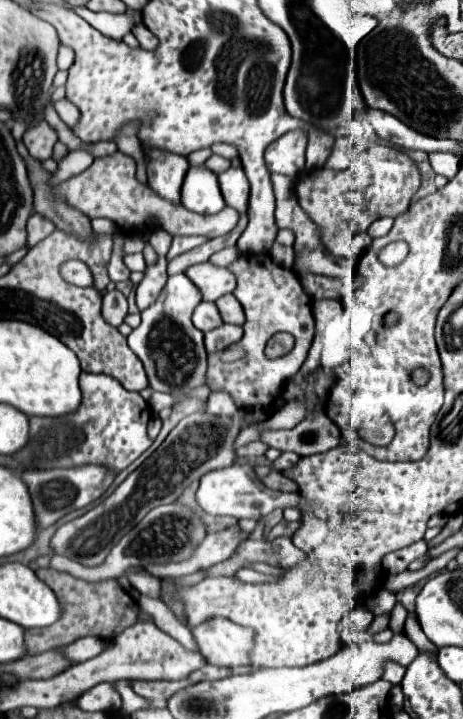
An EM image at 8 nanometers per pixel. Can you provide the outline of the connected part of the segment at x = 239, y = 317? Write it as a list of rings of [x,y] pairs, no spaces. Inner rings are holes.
[[[233,294],[221,296],[215,304],[217,304],[217,308],[219,308],[219,314],[221,314],[223,322],[229,322],[229,324],[243,324],[243,322],[245,322],[243,306],[235,300]]]

